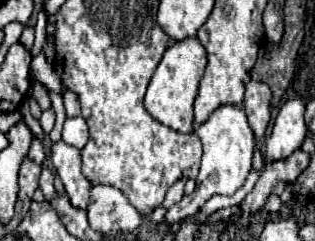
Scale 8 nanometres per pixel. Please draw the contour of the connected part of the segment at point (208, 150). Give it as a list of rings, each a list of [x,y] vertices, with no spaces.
[[[231,104],[217,108],[203,124],[195,128],[195,134],[201,138],[201,144],[203,144],[203,160],[197,176],[197,188],[193,194],[185,196],[181,202],[177,202],[173,208],[167,210],[165,214],[167,224],[195,216],[203,208],[203,204],[215,194],[225,194],[225,196],[235,194],[245,184],[245,178],[251,172],[255,134],[247,122],[247,116],[243,114],[243,108],[231,106]]]

